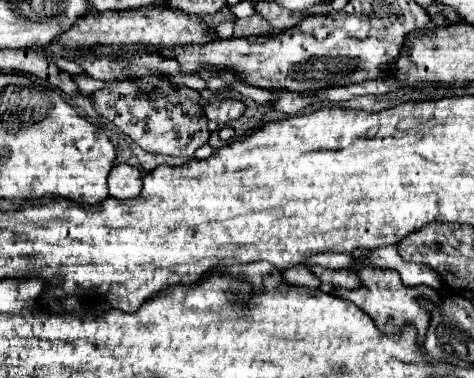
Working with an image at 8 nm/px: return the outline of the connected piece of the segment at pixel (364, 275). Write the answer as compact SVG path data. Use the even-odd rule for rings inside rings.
M356 267L354 269L358 279L360 279L360 287L358 289L334 289L334 293L342 299L352 301L354 305L358 305L364 313L368 313L372 317L372 321L376 323L376 327L382 333L398 333L404 325L412 323L418 331L418 341L424 343L426 331L428 331L428 323L430 323L430 313L426 309L420 307L420 299L428 299L434 305L440 305L440 295L430 289L430 287L406 287L398 275L398 271L390 271L390 269L374 269L374 267Z

